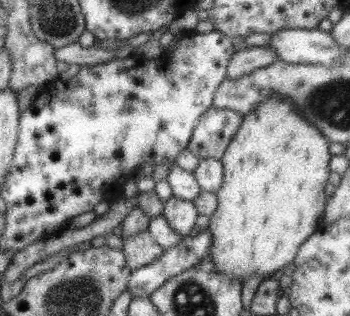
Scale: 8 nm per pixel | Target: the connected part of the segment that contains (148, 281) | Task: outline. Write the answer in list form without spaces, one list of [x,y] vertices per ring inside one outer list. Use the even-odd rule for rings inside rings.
[[[206,229],[195,236],[184,236],[173,246],[166,248],[153,262],[130,271],[126,289],[132,298],[148,298],[169,277],[205,259],[210,244],[210,235]]]

